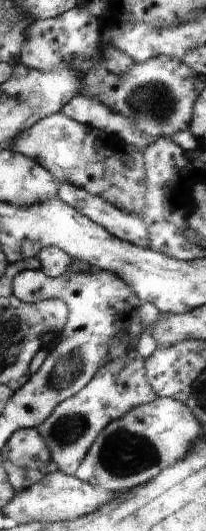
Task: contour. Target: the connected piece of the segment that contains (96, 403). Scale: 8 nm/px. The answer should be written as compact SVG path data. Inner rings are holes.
M115 343L115 355L111 363L99 371L99 379L85 390L61 403L55 413L41 427L41 435L47 441L54 458L54 466L66 474L75 476L83 465L99 435L110 423L125 417L135 407L153 403L159 394L151 387L145 359L127 347L127 343Z

